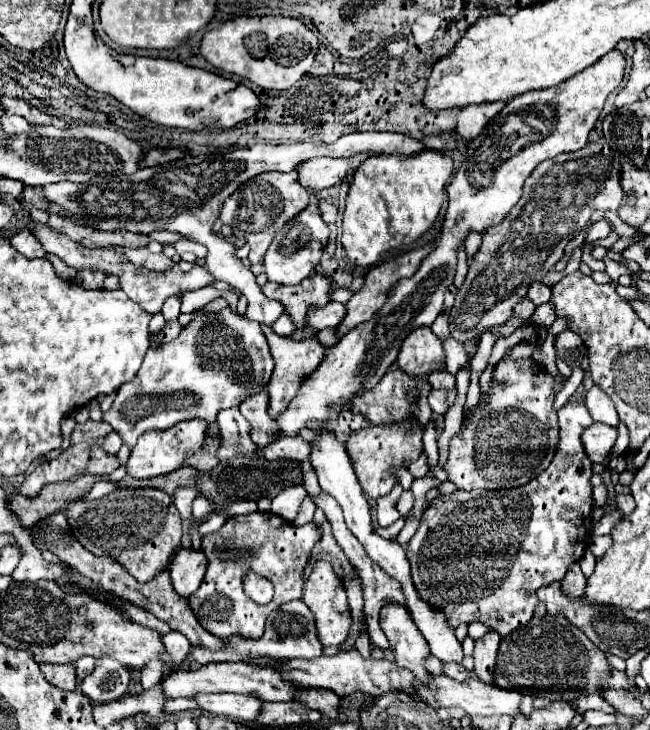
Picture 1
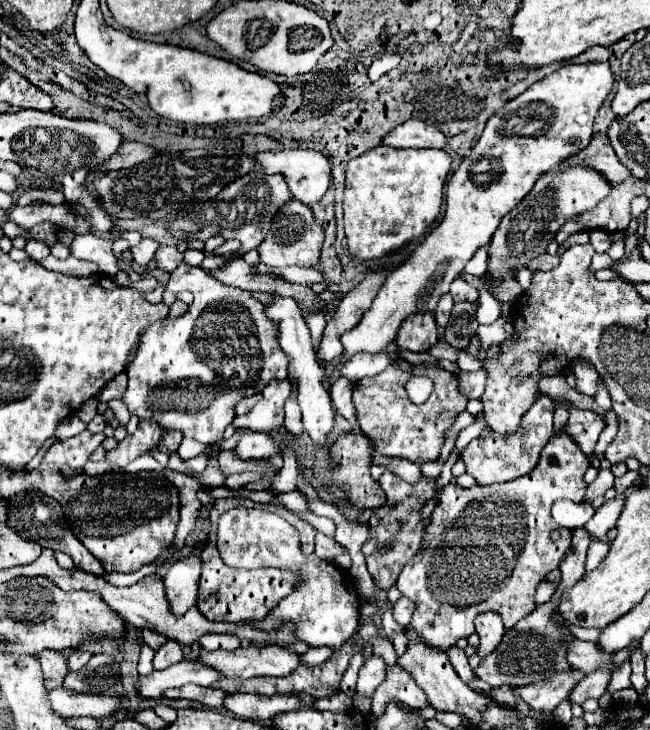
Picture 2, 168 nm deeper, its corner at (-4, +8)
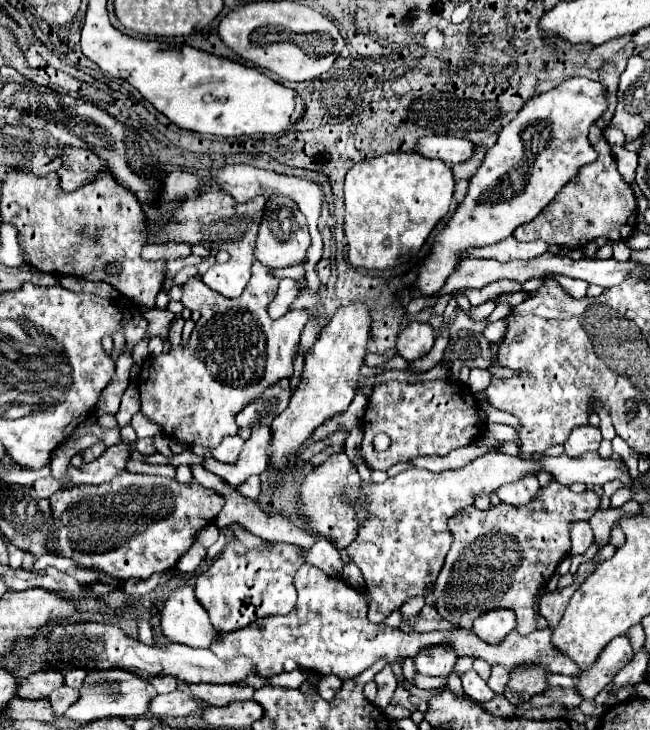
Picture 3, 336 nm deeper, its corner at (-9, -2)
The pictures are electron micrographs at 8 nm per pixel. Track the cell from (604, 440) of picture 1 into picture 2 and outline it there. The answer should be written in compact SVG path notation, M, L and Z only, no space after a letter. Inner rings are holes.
M570 406L565 432L575 440L575 444L579 444L579 448L585 456L593 454L593 448L595 448L597 438L603 428L605 428L605 422L599 414Z

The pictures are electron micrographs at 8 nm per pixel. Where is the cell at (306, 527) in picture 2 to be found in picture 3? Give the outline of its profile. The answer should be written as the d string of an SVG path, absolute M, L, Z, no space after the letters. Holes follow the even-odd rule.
M232 536L224 552L196 578L196 598L206 608L210 622L218 632L234 632L260 618L288 614L296 604L292 578L302 564L304 558L296 544L272 542L268 548L248 550Z

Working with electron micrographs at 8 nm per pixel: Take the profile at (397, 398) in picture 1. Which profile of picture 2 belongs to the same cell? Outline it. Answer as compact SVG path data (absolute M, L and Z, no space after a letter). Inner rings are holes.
M387 366L383 372L361 378L353 384L353 404L357 408L357 422L361 434L367 436L373 442L375 450L383 456L401 456L415 464L437 460L441 454L441 446L445 442L445 434L453 426L457 414L465 410L467 398L459 392L459 382L455 374L435 370L435 390L429 398L429 406L415 406L405 392L407 380L407 372L403 372L397 366Z

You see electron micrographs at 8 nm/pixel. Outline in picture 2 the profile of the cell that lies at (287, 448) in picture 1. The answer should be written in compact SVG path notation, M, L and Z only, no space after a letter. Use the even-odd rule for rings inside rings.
M243 430L237 446L233 448L233 454L241 460L263 458L275 452L279 452L279 444L271 436L263 436L263 434L249 432L249 430Z

